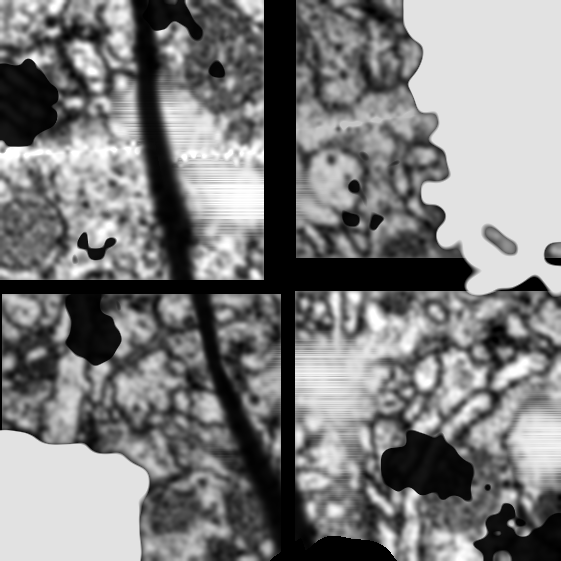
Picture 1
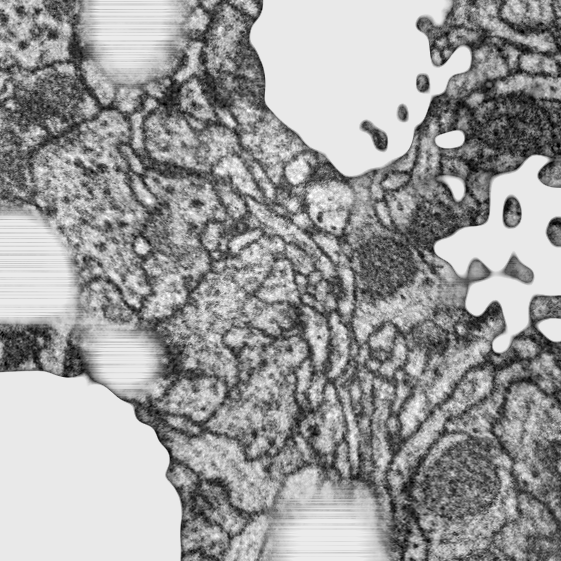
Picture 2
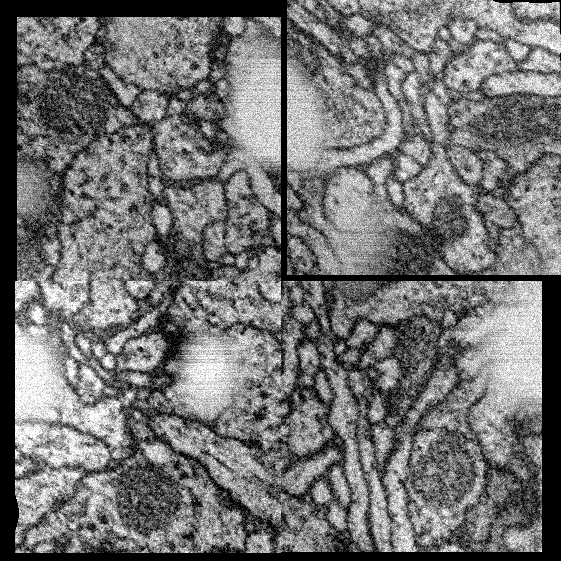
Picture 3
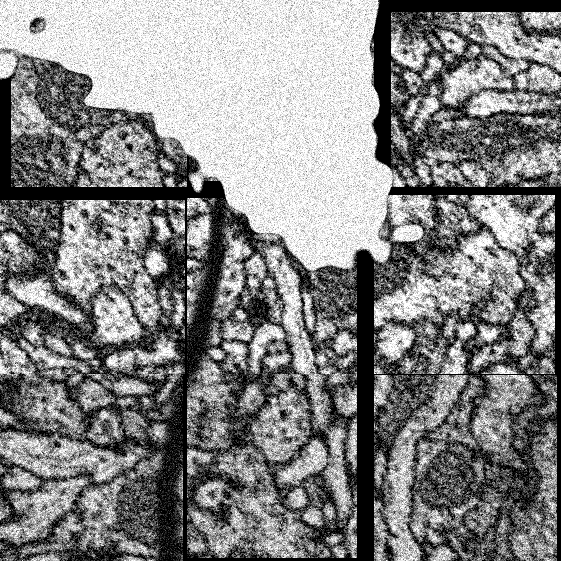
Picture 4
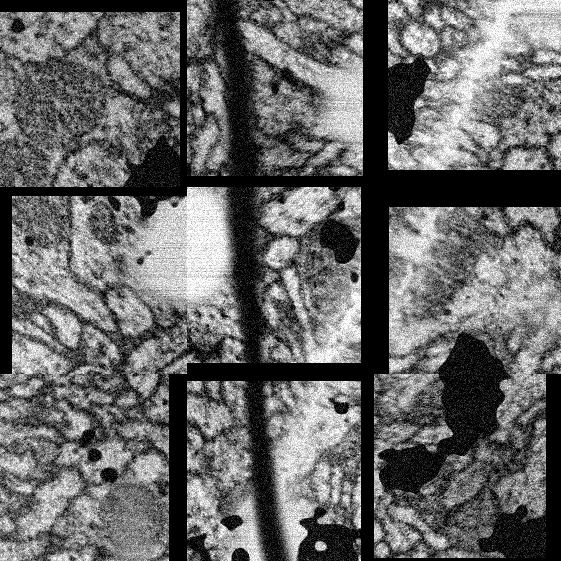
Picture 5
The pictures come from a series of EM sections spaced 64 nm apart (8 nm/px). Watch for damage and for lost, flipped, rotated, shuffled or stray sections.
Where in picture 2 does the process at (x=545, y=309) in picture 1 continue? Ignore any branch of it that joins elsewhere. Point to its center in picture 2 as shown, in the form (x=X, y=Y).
(x=444, y=372)

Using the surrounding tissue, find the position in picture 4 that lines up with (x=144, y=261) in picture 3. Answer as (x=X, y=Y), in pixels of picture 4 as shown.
(x=144, y=260)

